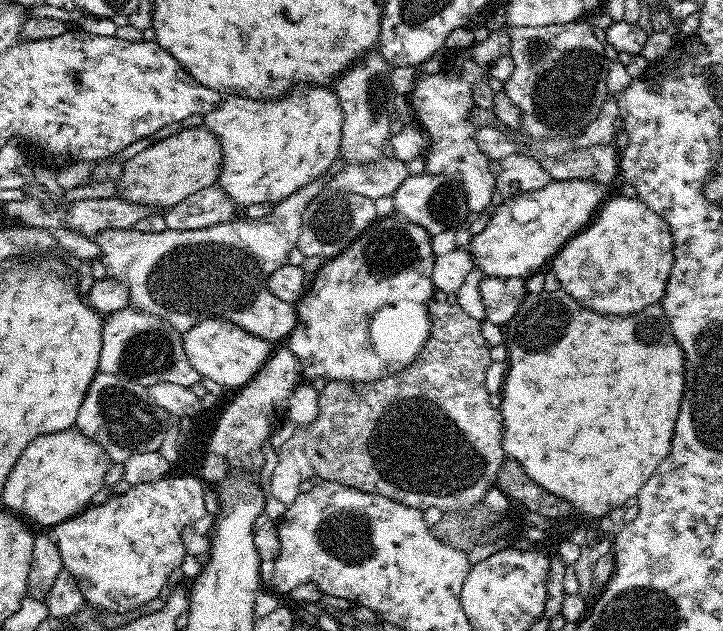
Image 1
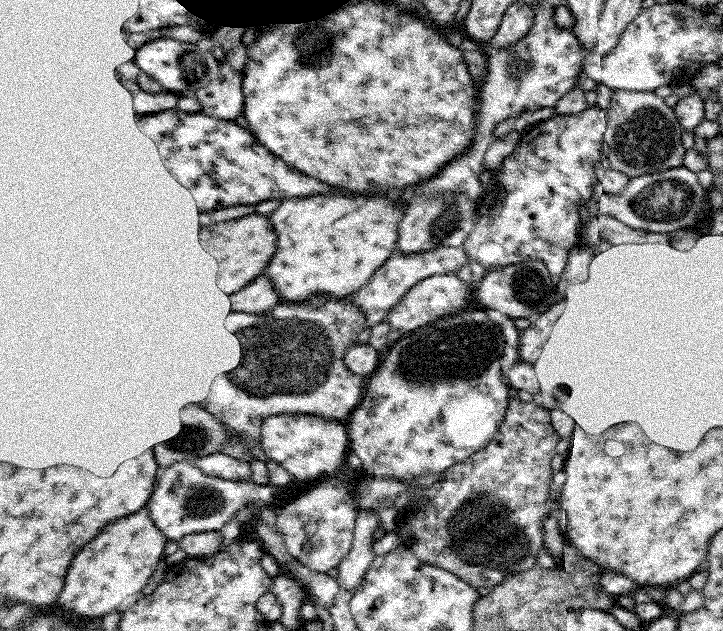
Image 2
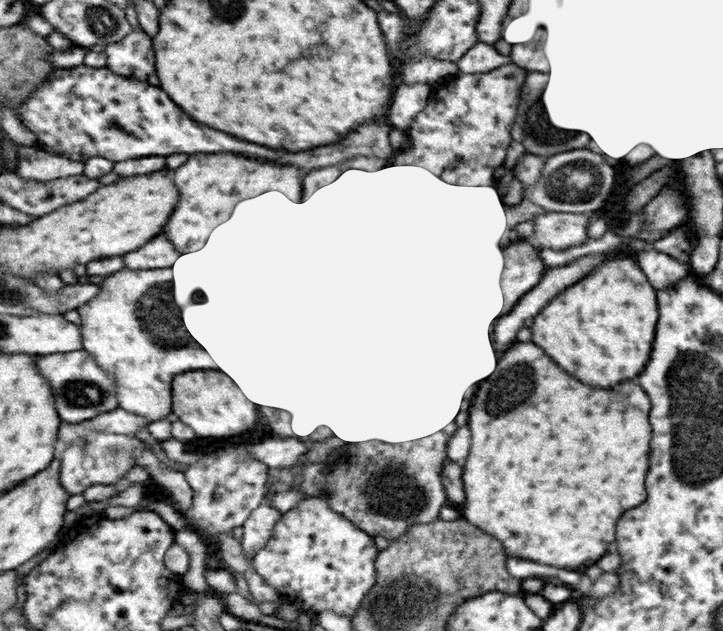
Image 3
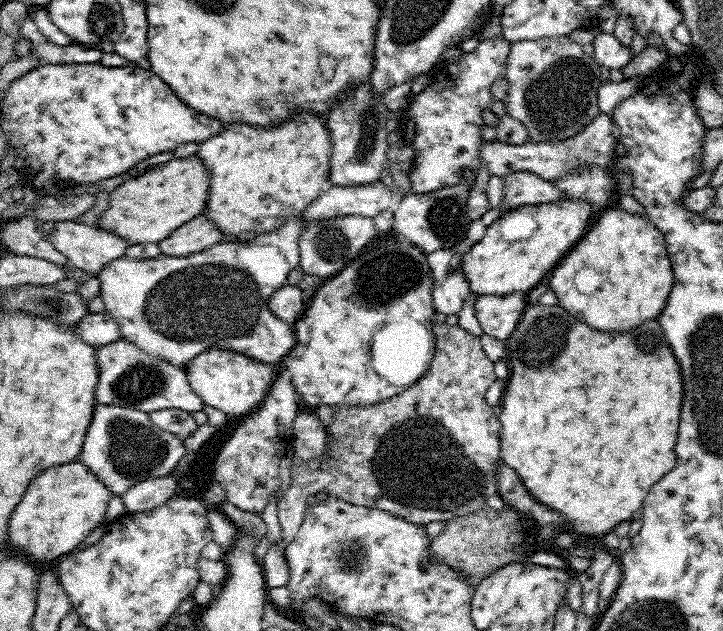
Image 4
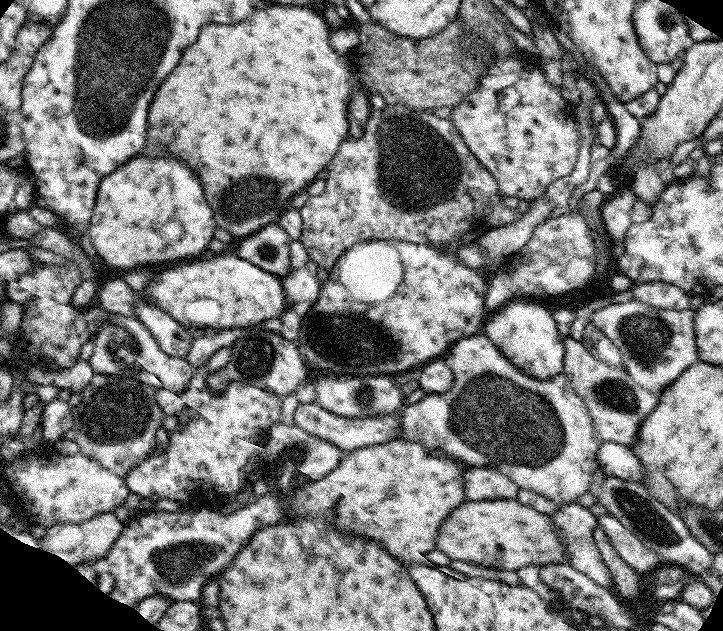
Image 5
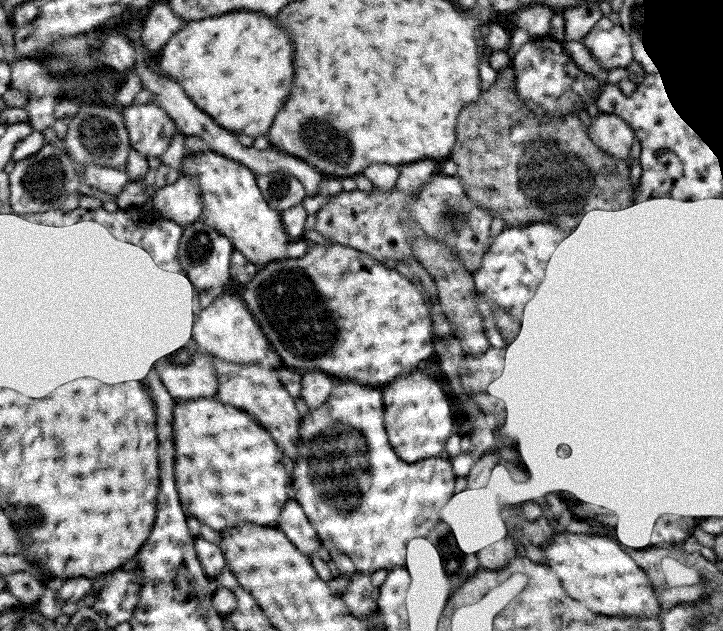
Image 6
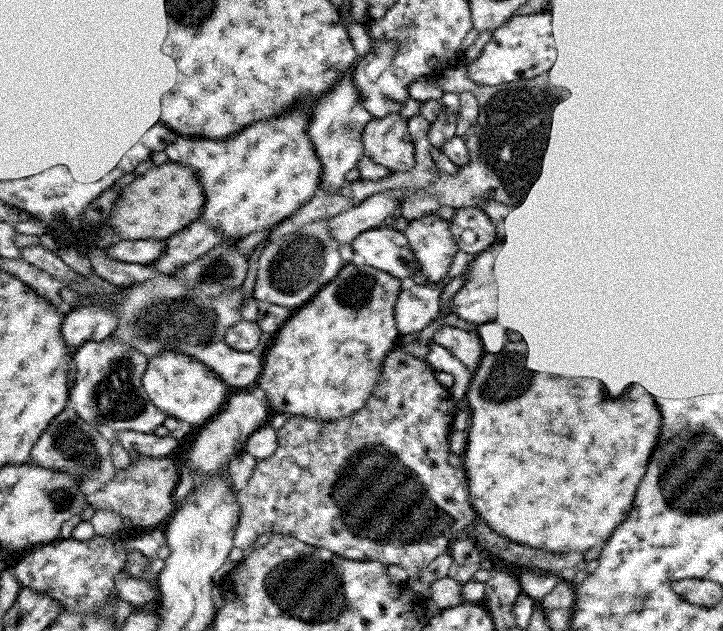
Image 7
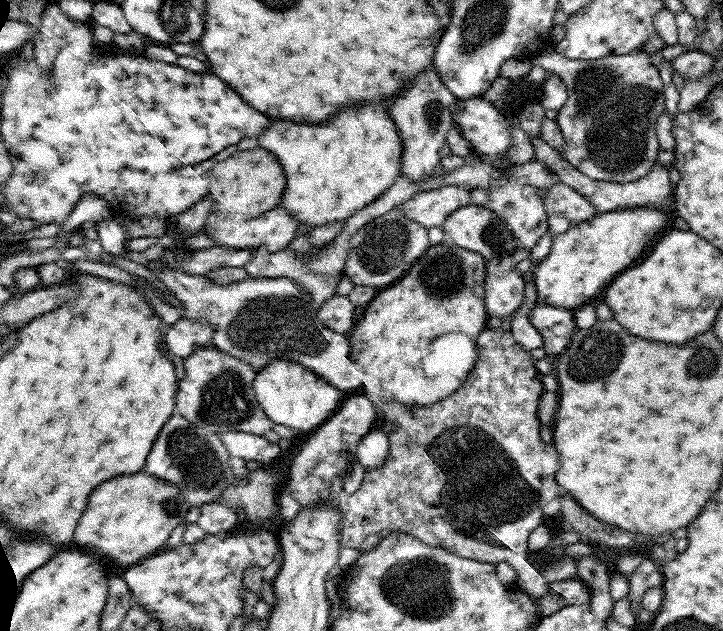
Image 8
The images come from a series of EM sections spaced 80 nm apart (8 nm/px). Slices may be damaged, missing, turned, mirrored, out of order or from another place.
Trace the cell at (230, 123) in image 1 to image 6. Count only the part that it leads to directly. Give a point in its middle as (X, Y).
(228, 470)

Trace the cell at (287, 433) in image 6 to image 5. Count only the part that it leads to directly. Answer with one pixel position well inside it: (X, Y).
(345, 433)

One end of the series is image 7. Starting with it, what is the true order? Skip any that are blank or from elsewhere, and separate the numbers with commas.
7, 8, 1, 4, 5, 2, 3, 6

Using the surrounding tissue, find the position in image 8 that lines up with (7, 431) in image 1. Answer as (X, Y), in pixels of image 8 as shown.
(79, 477)

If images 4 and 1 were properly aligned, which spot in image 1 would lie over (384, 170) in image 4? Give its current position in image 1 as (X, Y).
(391, 152)

